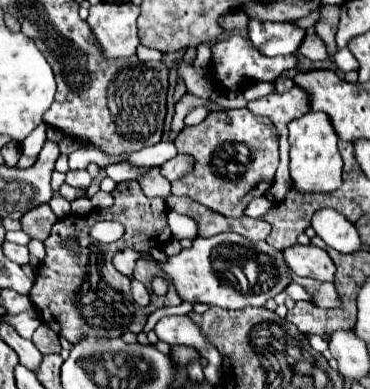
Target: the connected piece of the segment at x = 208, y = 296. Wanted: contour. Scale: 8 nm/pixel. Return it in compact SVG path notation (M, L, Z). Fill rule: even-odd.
M236 232L216 234L210 238L196 238L190 248L184 248L180 254L168 256L164 262L156 262L156 264L162 268L166 278L174 284L174 288L182 300L202 302L202 304L218 306L218 308L226 308L226 310L240 310L246 306L264 306L264 302L268 298L274 298L276 294L280 294L290 282L290 270L282 258L280 250L268 246L266 242L252 244ZM240 242L244 242L246 248L250 248L258 254L266 254L270 258L270 266L266 266L264 272L258 272L254 284L250 284L246 280L246 276L240 272L240 268L236 264L232 264L228 256L222 254L224 246L240 244Z

